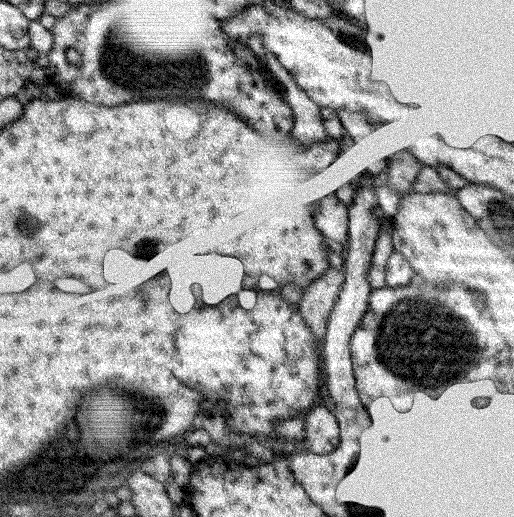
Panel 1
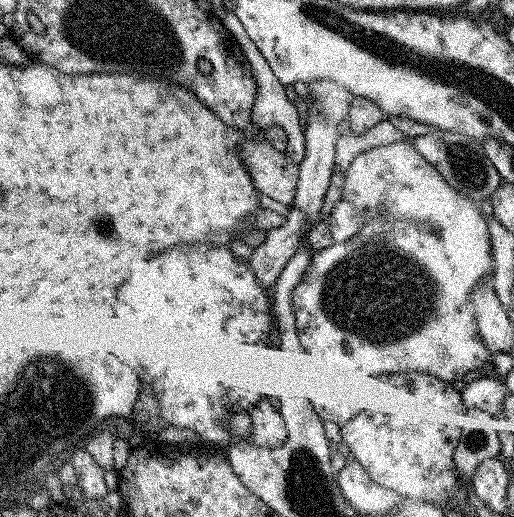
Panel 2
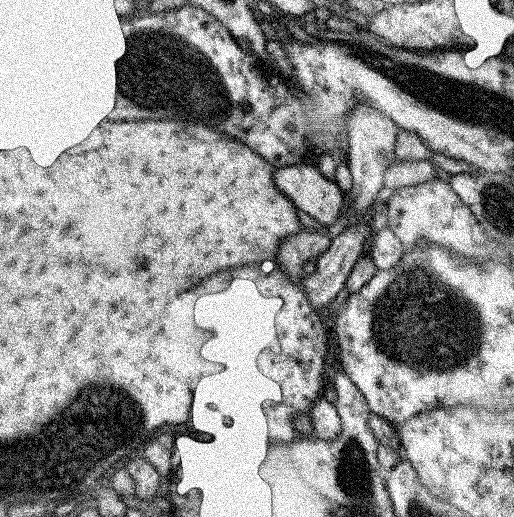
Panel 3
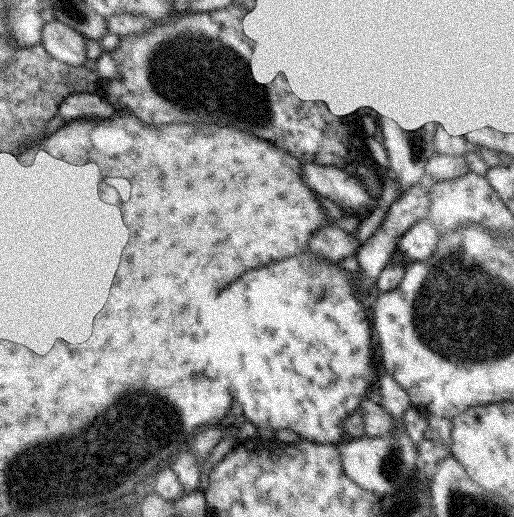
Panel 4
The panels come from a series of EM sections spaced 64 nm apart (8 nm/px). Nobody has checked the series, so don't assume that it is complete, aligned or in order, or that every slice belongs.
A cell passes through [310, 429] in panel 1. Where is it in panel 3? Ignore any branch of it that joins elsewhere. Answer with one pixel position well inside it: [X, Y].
[327, 422]

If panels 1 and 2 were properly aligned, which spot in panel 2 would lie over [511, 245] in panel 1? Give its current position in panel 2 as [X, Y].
[470, 185]

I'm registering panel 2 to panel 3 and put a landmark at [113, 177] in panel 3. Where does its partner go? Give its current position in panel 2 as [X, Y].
[76, 141]

